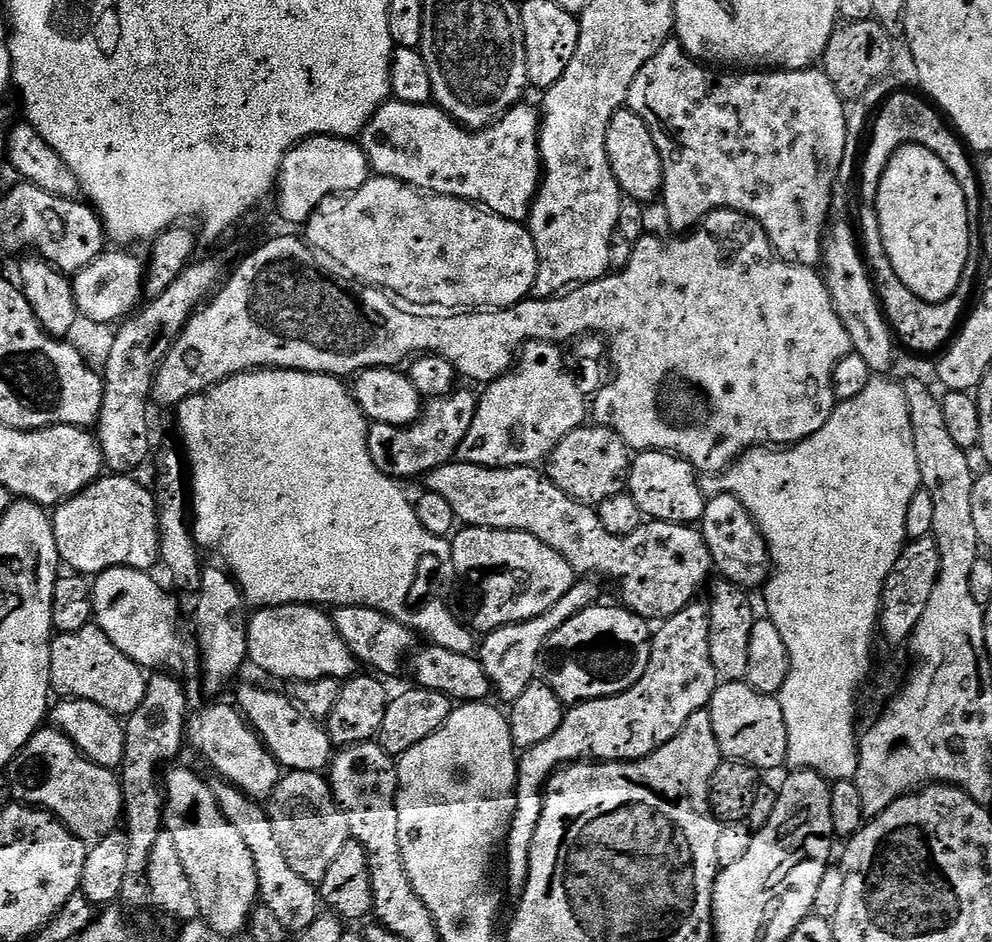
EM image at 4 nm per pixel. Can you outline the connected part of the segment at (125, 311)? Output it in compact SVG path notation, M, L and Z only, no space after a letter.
M105 250L101 252L100 256L96 260L91 260L90 263L86 265L85 268L83 268L80 272L75 273L75 275L71 277L72 293L74 294L74 298L76 299L77 313L79 313L81 317L92 320L93 325L96 326L100 326L100 324L112 324L112 323L113 323L112 325L115 325L117 322L123 321L125 317L127 317L129 313L131 313L133 309L137 307L136 302L139 300L140 296L142 298L142 283L146 276L146 268L145 265L142 263L142 260L140 264L139 258L136 256L131 256L131 254L128 253L131 251L128 250L112 250L112 251L116 252L111 252L111 250Z

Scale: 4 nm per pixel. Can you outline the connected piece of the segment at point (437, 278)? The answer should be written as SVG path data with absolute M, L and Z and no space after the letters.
M373 175L345 200L348 201L338 205L333 212L325 216L313 215L307 221L307 243L317 253L325 252L350 275L393 292L388 293L393 297L401 296L396 297L401 301L437 304L440 310L491 310L509 308L535 289L540 263L532 235L523 223L498 216L467 200L425 194L409 184L385 176Z

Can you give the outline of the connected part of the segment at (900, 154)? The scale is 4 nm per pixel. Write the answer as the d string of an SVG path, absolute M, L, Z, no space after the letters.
M907 144L898 149L887 164L876 191L876 213L880 223L879 243L884 243L886 263L894 266L894 274L914 295L928 304L937 304L958 290L962 278L969 271L968 255L972 252L974 230L968 224L968 207L962 186L954 174L930 150L921 144Z

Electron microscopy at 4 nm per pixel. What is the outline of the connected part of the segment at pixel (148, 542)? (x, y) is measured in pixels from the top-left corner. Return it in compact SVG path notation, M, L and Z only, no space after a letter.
M104 474L76 496L56 505L51 513L54 552L57 552L71 571L95 578L111 568L150 570L158 557L158 510L152 506L152 496L128 474Z

